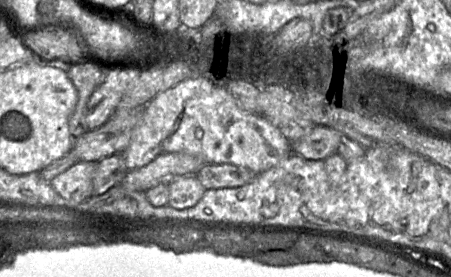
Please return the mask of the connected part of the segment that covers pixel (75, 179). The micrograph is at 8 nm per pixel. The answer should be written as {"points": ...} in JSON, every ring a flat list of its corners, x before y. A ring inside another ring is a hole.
{"points":[[78,161,71,167,55,176,51,181,53,189,64,199,82,202,93,195,94,161]]}

